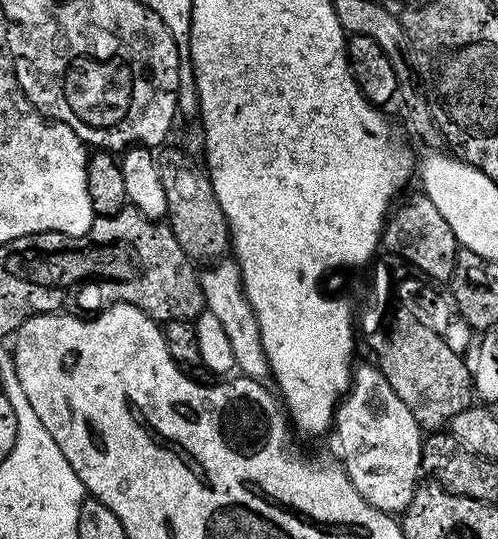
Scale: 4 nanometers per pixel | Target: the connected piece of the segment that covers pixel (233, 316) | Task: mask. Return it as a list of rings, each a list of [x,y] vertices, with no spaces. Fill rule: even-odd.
[[[228,259],[224,263],[224,269],[201,268],[199,270],[198,278],[204,296],[204,308],[217,317],[218,323],[230,343],[230,351],[234,351],[236,369],[246,377],[267,378],[269,376],[268,360],[262,351],[256,316],[244,294],[244,285],[240,281],[240,270],[237,269],[235,260]]]

